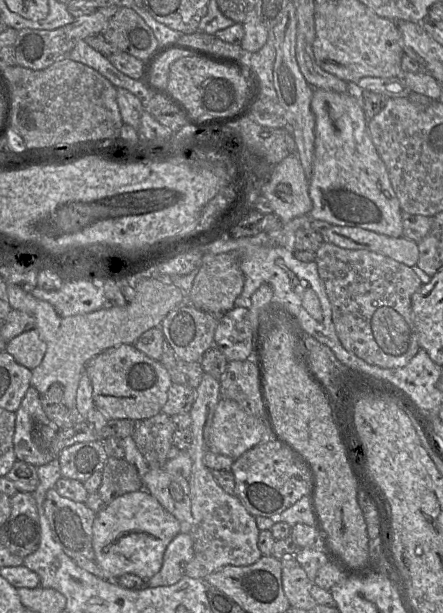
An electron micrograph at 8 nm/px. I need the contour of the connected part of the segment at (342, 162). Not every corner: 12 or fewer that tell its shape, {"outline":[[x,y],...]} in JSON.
{"outline":[[314,88],[313,220],[403,236],[359,89]]}

